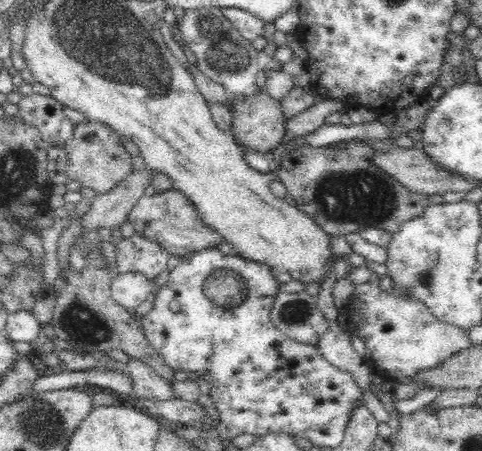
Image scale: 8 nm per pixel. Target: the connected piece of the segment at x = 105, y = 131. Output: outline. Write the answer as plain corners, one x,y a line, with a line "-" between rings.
88,119
86,123
73,123
72,128
72,136
64,143
68,157
68,179
78,181
82,187
90,187
97,194
104,194
134,172
136,166
119,140
121,135
115,133
107,124

